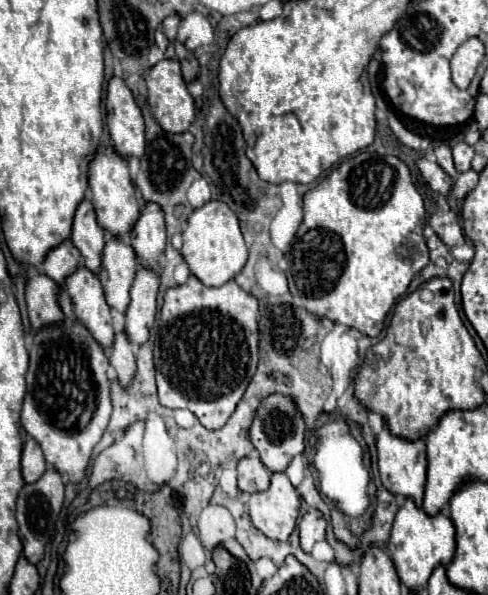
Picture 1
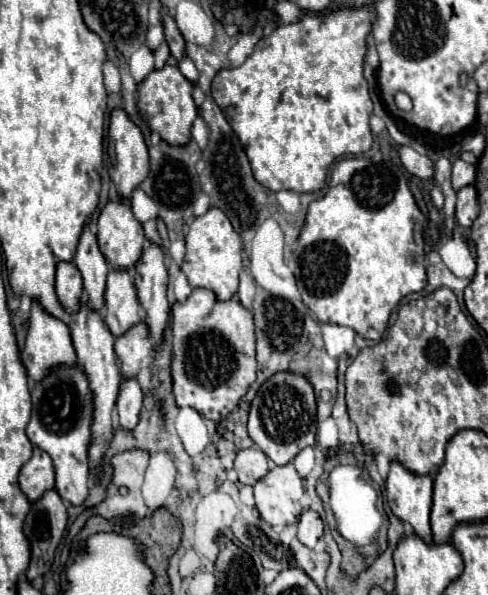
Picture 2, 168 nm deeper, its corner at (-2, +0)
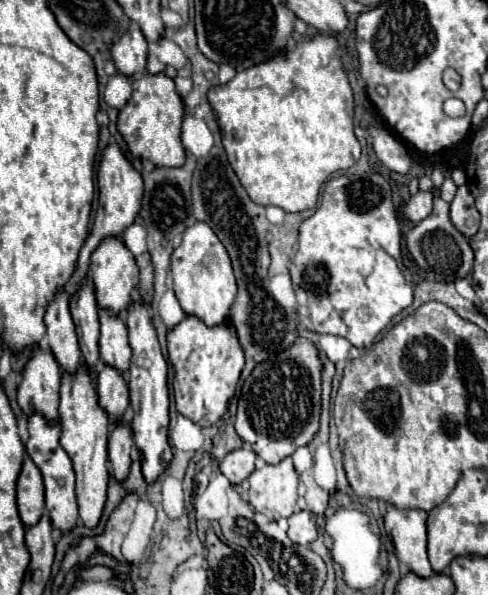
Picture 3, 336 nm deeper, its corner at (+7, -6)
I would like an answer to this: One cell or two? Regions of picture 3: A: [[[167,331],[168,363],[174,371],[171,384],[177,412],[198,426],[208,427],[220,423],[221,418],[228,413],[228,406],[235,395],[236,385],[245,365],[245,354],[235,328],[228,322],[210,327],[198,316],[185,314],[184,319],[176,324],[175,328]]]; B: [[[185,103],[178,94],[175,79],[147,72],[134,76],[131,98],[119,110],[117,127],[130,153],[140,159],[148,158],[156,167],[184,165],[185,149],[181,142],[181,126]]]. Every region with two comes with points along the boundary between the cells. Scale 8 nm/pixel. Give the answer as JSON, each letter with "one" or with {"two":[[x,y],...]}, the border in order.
{"A":"one","B":"one"}

